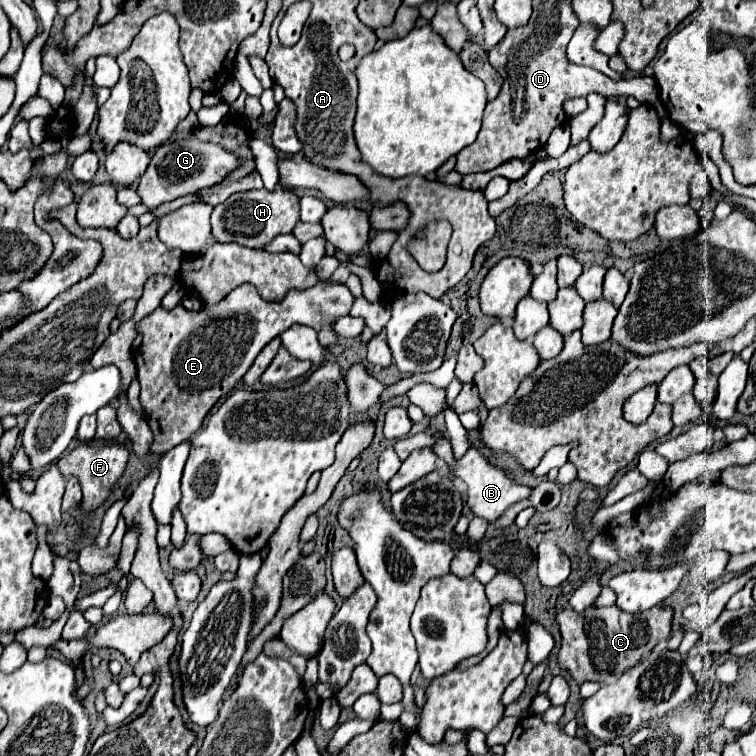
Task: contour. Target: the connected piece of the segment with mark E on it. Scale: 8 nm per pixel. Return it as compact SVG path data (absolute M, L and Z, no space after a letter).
M319 281L311 289L305 291L289 291L283 301L279 303L265 303L253 285L243 283L241 287L235 287L221 303L217 305L205 305L203 311L187 311L185 307L177 305L171 311L155 309L151 315L147 315L139 325L137 331L141 335L141 343L133 347L133 359L137 365L137 377L141 381L141 403L147 409L147 423L155 435L153 451L167 453L175 445L187 441L201 425L205 415L211 411L211 407L227 395L239 379L249 371L255 357L261 353L261 349L277 335L281 335L285 329L289 329L295 323L309 325L319 333L319 341L325 347L337 345L339 335L333 331L333 323L345 315L349 315L351 305L355 297L351 295L349 287L345 283L331 283L331 281Z

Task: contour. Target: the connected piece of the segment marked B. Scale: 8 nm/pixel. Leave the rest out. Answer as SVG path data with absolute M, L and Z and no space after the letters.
M437 436L433 451L439 458L440 455L443 456L449 469L455 473L457 478L461 478L467 483L467 487L469 487L469 499L467 499L469 509L471 509L475 515L485 517L485 519L491 521L491 523L493 523L495 519L499 519L511 505L519 503L521 499L527 499L527 497L531 495L531 491L533 491L531 487L515 485L513 481L509 481L507 475L505 475L497 465L493 465L493 463L481 453L479 447L471 447L471 449L467 451L467 455L455 463L449 441L444 437Z

